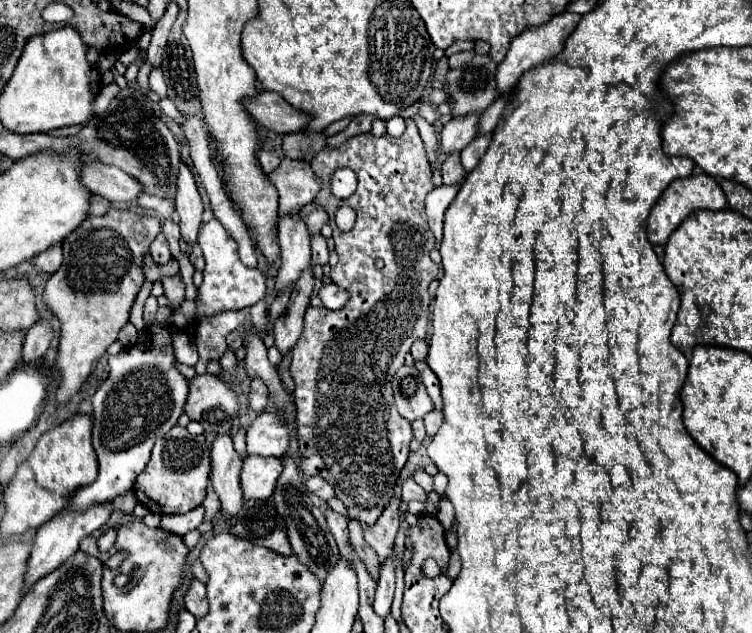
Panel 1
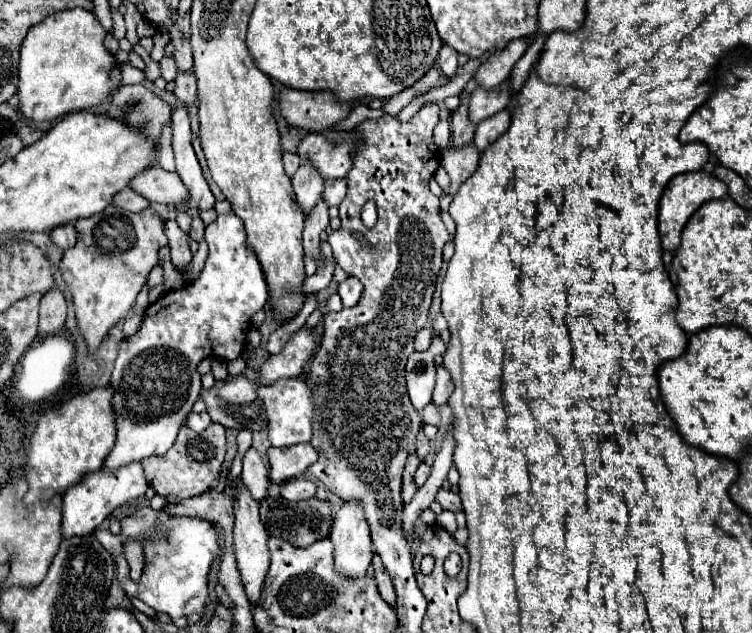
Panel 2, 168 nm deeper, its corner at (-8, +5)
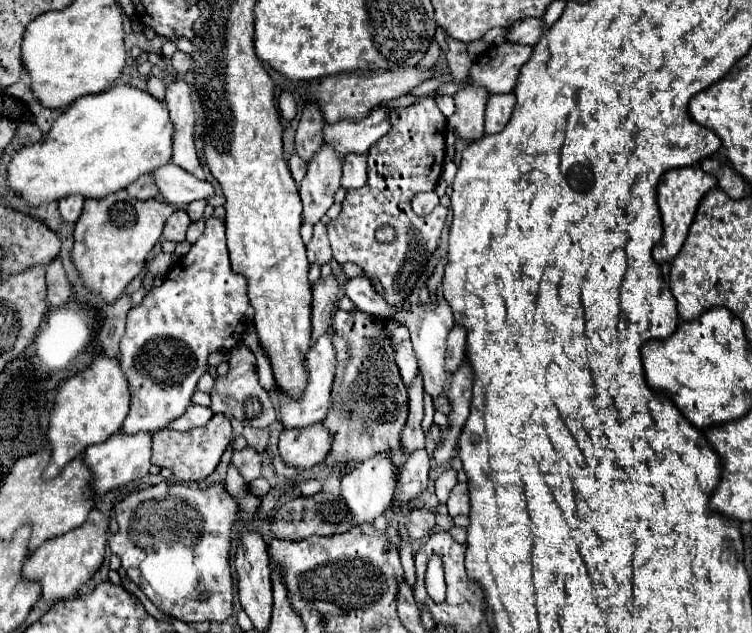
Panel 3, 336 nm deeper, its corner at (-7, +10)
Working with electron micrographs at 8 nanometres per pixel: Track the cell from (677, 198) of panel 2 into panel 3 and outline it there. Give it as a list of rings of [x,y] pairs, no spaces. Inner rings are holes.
[[[699,165],[671,169],[661,177],[659,187],[657,187],[657,203],[659,203],[659,211],[661,211],[661,219],[663,219],[663,239],[659,241],[659,247],[653,249],[653,259],[657,263],[673,261],[673,257],[681,251],[689,225],[695,215],[695,209],[697,209],[699,201],[703,199],[703,195],[707,191],[711,191],[713,187],[717,187],[717,177],[711,173],[705,173]]]

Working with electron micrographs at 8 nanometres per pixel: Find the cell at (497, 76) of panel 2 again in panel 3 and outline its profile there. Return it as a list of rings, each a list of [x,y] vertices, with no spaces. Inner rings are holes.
[[[527,19],[517,21],[513,27],[509,27],[509,33],[505,35],[505,41],[511,43],[537,43],[543,35],[543,21],[541,19]]]

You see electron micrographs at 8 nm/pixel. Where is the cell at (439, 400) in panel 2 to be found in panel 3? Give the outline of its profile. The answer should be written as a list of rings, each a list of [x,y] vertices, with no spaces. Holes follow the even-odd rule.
[[[455,325],[447,335],[447,353],[445,353],[445,371],[455,373],[465,359],[465,329]]]

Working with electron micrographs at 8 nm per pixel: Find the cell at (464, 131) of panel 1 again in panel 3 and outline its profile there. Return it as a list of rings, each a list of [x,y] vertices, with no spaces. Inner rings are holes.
[[[517,43],[493,45],[473,63],[471,83],[483,87],[489,95],[511,93],[517,83],[519,69],[527,63],[531,51],[533,47]]]

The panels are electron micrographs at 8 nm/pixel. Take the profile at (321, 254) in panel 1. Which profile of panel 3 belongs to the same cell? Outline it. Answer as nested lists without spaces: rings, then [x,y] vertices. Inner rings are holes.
[[[323,145],[315,155],[315,161],[307,167],[305,179],[299,183],[299,195],[303,201],[303,219],[315,225],[327,209],[333,205],[333,195],[339,189],[341,161]]]

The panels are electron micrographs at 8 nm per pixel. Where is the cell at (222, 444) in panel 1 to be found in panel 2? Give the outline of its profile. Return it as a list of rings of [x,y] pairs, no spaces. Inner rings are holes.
[[[240,484],[238,492],[240,494],[236,494],[236,504],[234,504],[234,514],[236,514],[236,520],[234,520],[234,554],[236,554],[242,586],[246,590],[250,604],[252,604],[252,602],[260,602],[260,590],[264,586],[264,578],[266,578],[266,572],[270,566],[268,532],[266,532],[264,524],[260,522],[258,502],[250,496],[250,492],[246,490],[244,484]]]

